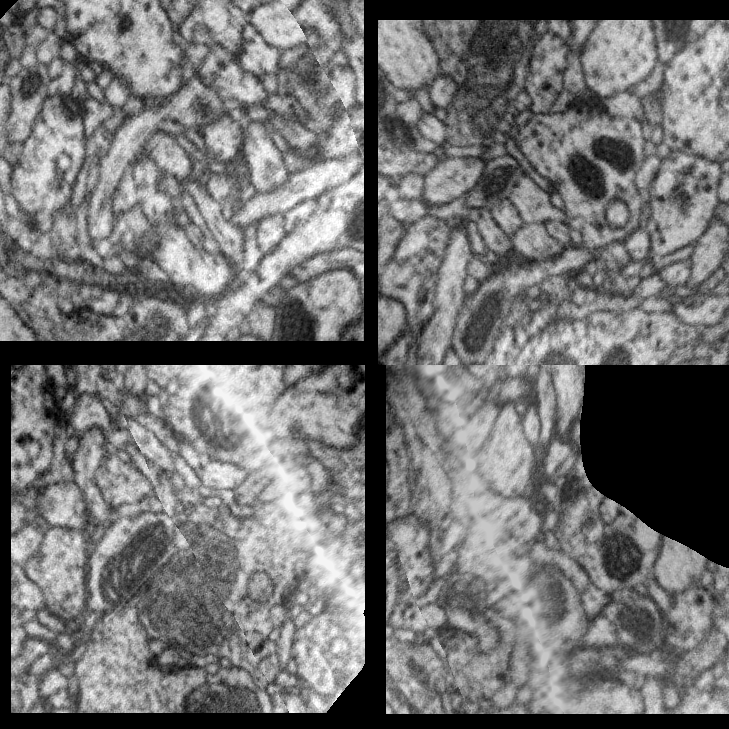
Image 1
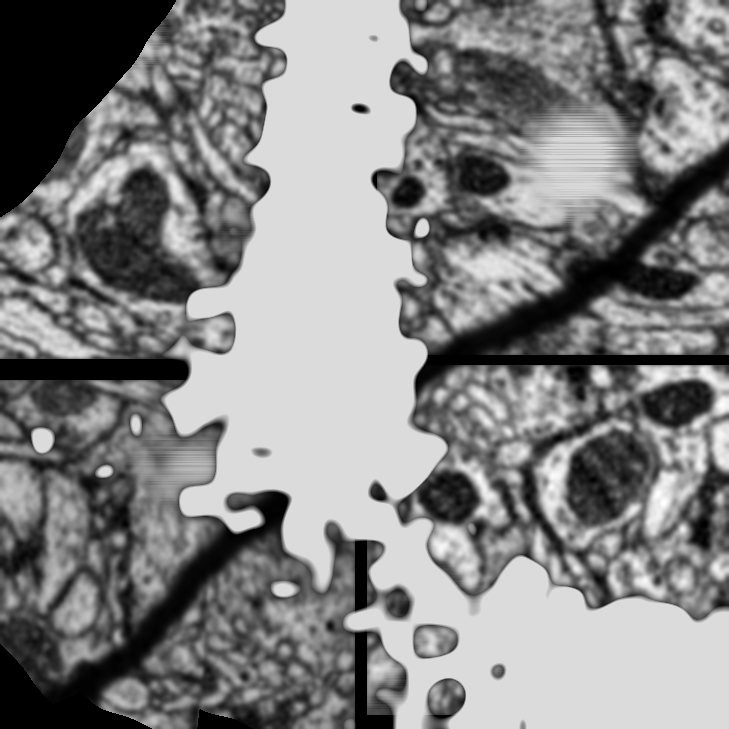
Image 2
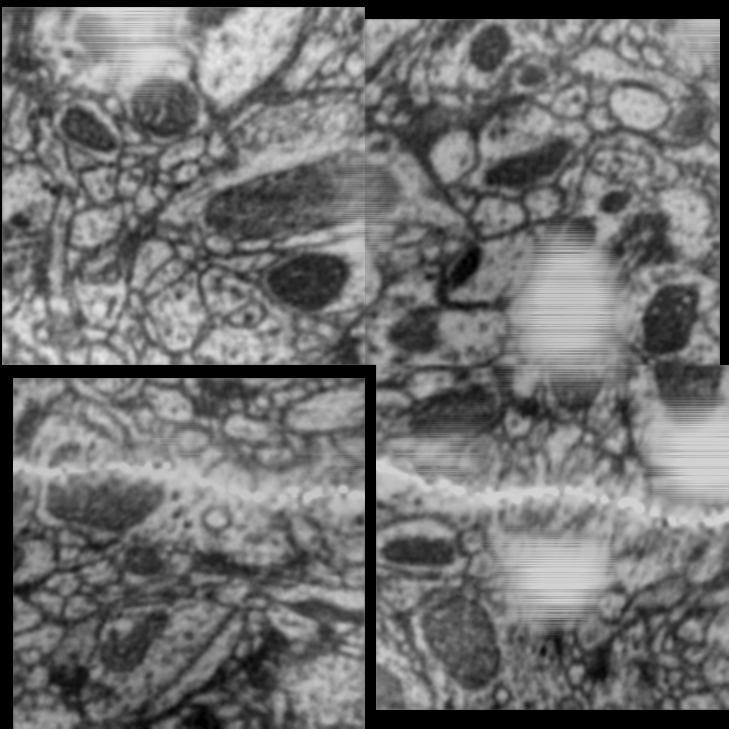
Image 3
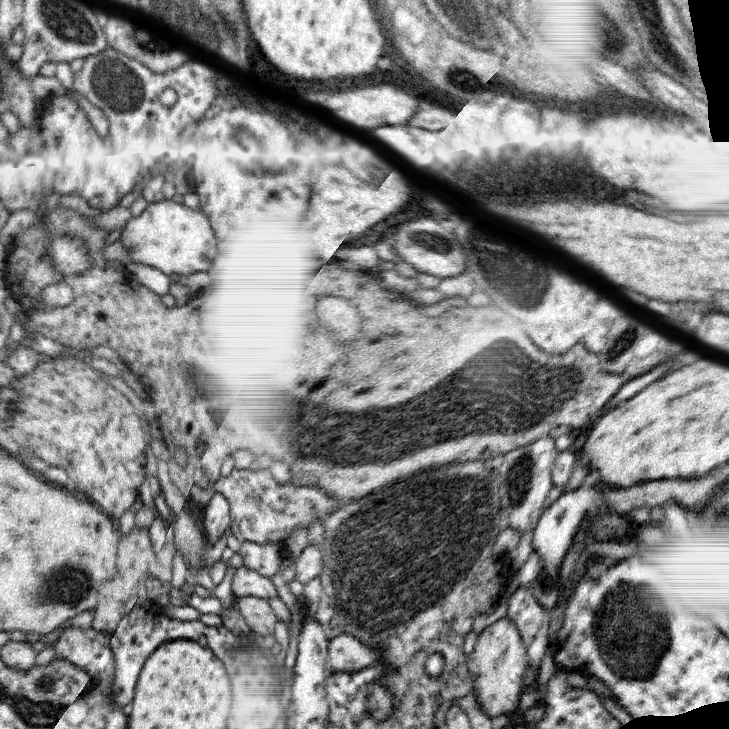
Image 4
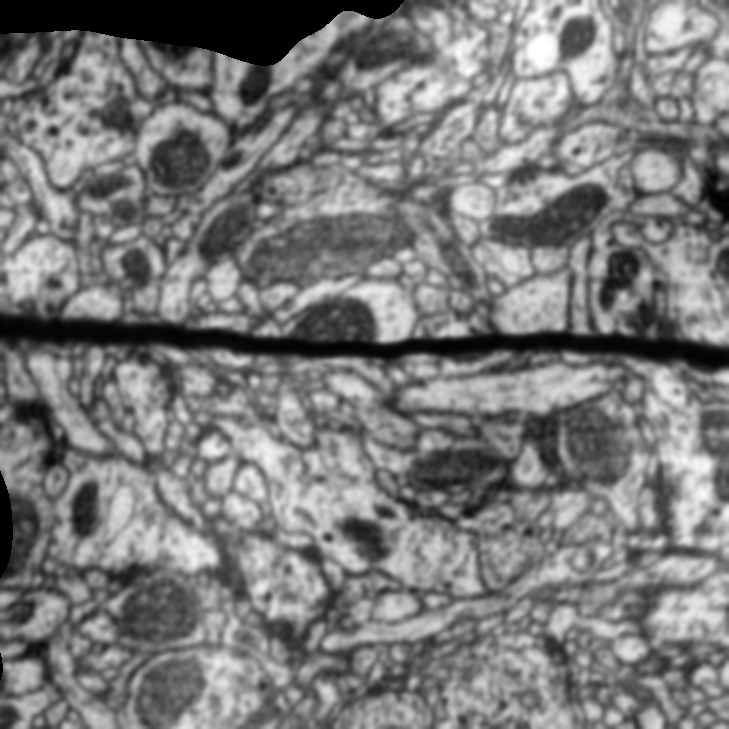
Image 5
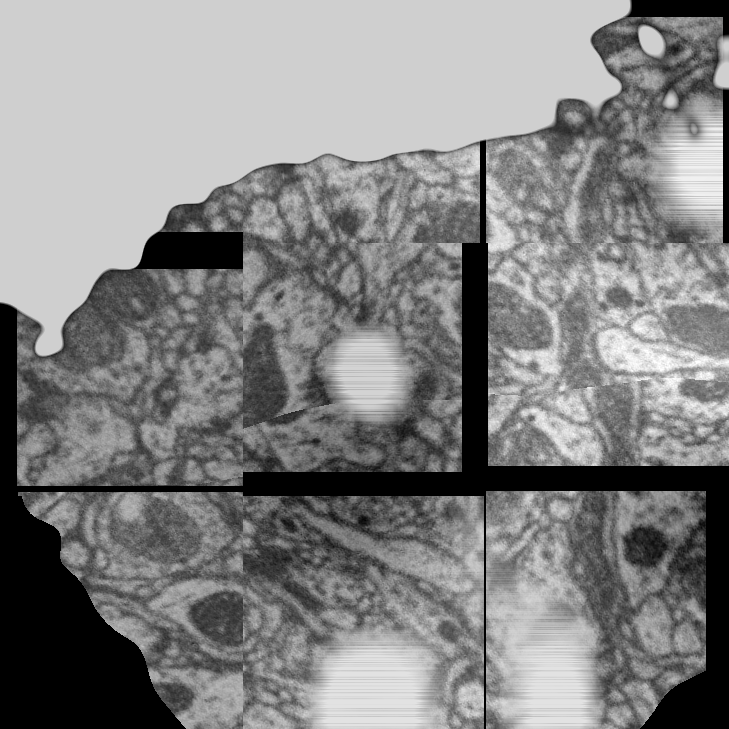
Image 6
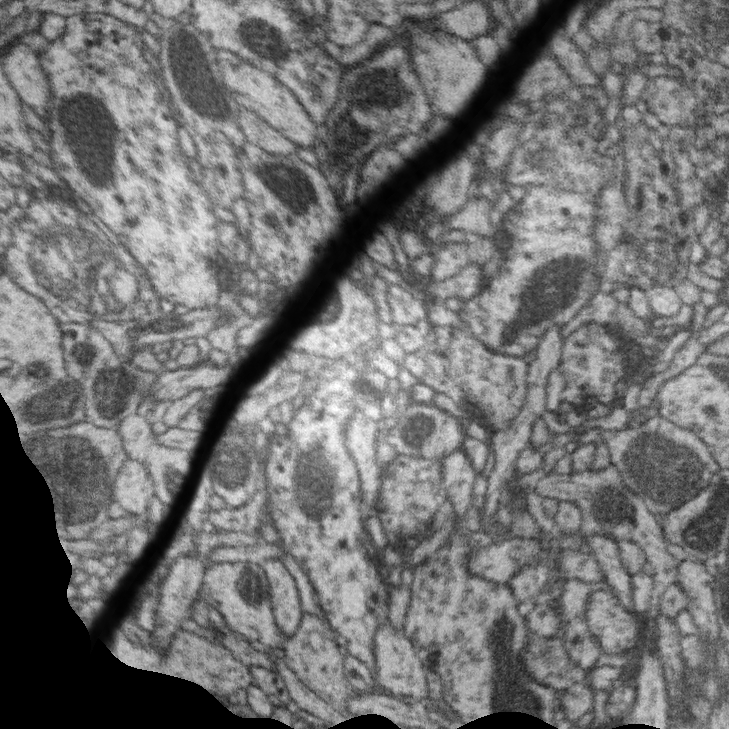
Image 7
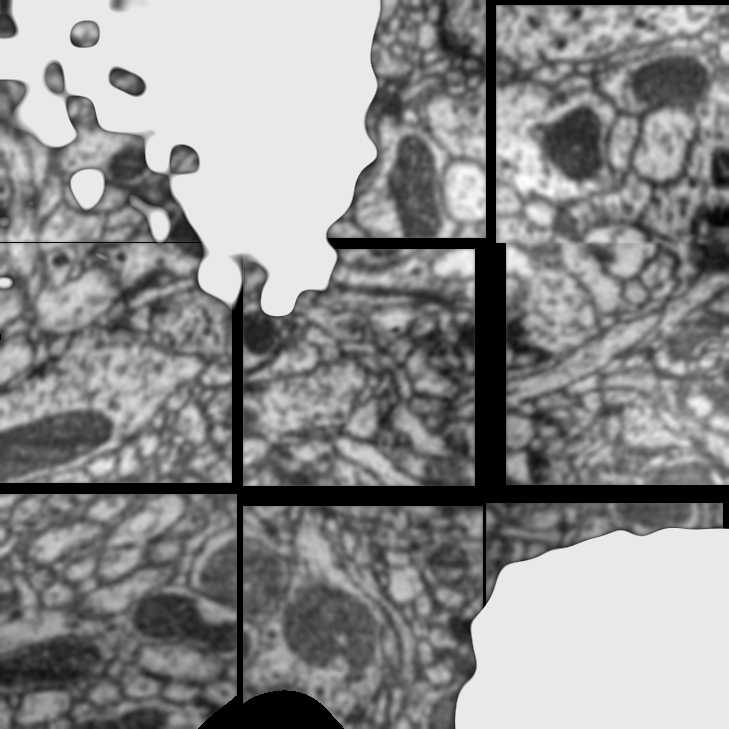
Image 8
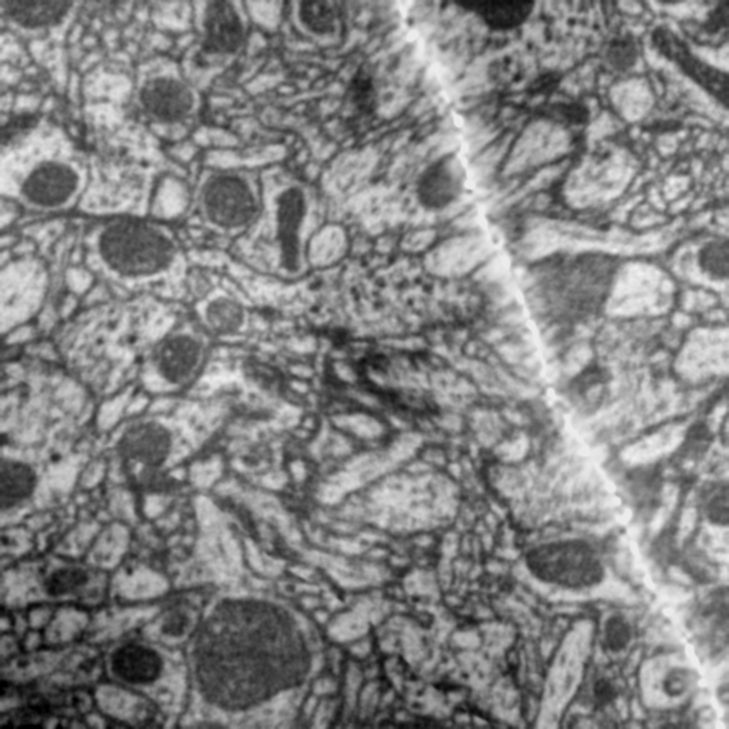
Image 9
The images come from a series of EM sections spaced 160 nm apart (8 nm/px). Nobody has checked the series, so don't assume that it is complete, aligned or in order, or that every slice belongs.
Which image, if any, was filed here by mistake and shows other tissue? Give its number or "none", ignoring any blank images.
4

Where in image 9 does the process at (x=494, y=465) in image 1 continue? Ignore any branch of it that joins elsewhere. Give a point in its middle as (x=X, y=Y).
(x=709, y=354)

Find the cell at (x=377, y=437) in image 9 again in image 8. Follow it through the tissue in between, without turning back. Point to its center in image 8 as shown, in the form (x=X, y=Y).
(x=427, y=382)

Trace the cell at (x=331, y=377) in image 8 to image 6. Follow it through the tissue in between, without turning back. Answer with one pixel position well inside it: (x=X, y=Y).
(x=249, y=271)

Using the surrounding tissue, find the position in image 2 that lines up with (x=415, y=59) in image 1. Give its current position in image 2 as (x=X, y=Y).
(x=474, y=0)

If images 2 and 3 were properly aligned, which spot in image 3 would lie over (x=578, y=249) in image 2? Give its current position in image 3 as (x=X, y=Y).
(x=411, y=292)

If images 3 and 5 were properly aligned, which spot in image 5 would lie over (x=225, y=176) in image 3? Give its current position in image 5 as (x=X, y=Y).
(x=237, y=234)

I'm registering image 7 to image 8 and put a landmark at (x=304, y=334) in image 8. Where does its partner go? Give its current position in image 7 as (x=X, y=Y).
(x=421, y=377)

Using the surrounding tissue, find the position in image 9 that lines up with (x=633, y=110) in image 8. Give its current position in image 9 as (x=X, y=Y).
(x=511, y=140)

